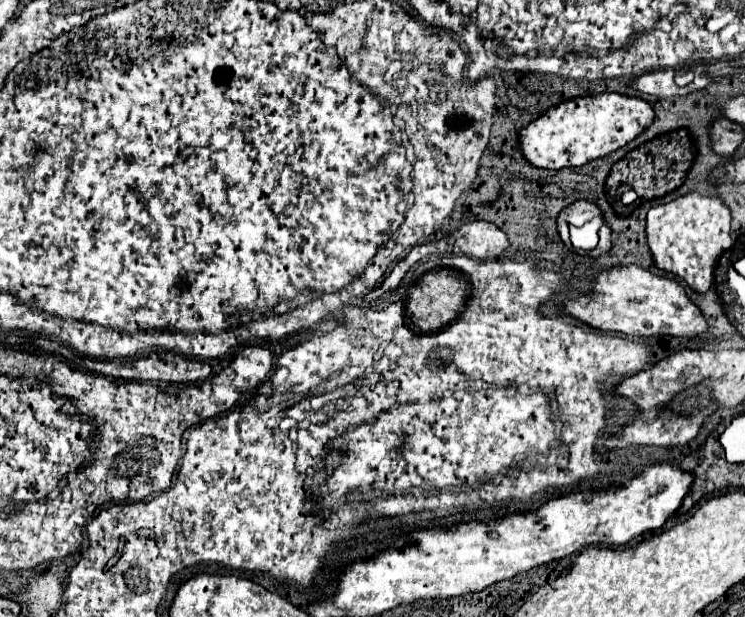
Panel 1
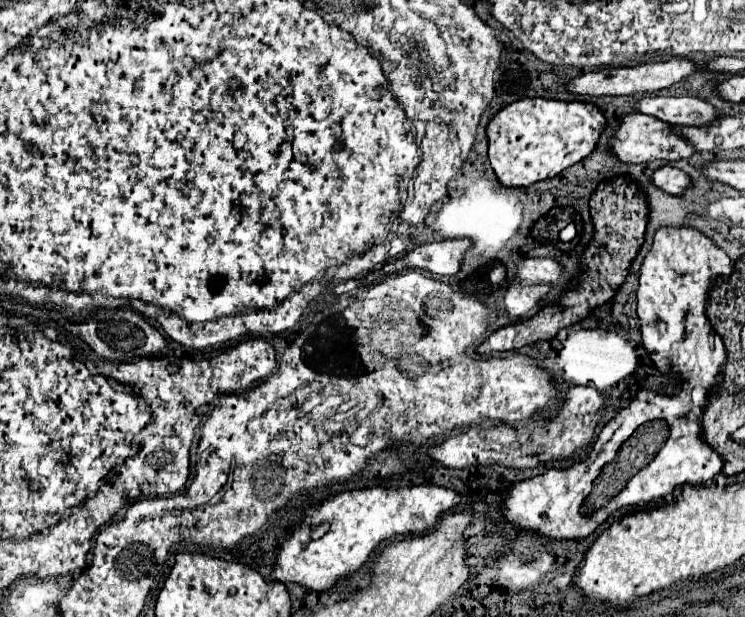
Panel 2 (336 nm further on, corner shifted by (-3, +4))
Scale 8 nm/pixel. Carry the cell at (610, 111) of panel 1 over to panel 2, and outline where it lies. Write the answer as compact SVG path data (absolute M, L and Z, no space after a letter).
M520 99L490 119L486 127L488 161L504 187L528 187L536 181L556 177L560 171L590 155L604 125L604 115L590 103Z

